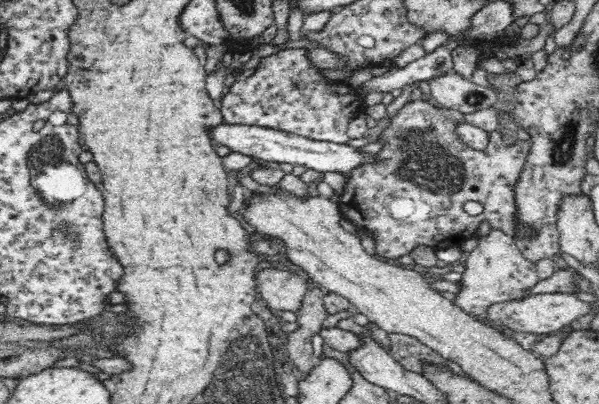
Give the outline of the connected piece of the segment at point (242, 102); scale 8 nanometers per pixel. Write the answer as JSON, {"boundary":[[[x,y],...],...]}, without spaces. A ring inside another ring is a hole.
{"boundary":[[[304,48],[277,50],[274,54],[260,59],[253,72],[245,74],[241,80],[236,80],[230,91],[223,95],[221,115],[225,124],[256,125],[295,133],[310,140],[346,144],[349,141],[346,132],[349,123],[360,113],[364,114],[364,98],[360,98],[358,89],[346,85],[344,81],[334,82],[322,77],[317,70],[318,67],[312,65],[307,58],[306,50]]]}

